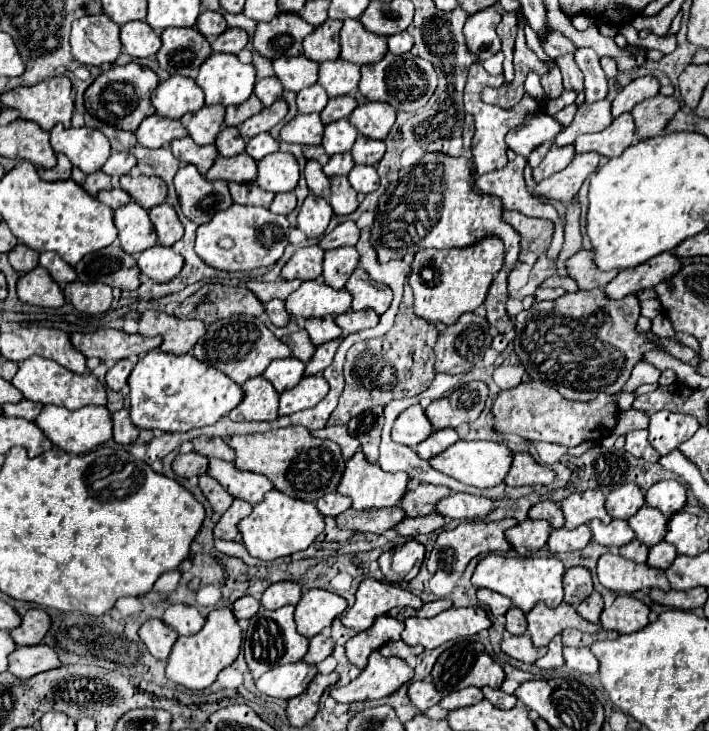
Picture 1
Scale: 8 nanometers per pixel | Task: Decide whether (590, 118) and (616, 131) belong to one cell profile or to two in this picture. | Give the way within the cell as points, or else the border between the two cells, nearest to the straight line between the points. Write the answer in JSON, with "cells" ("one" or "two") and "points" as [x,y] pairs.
{"cells":"two","points":[[574,145],[575,140],[581,134],[600,132],[601,130],[607,128],[607,126],[609,126],[609,124],[613,122],[614,117]]}

